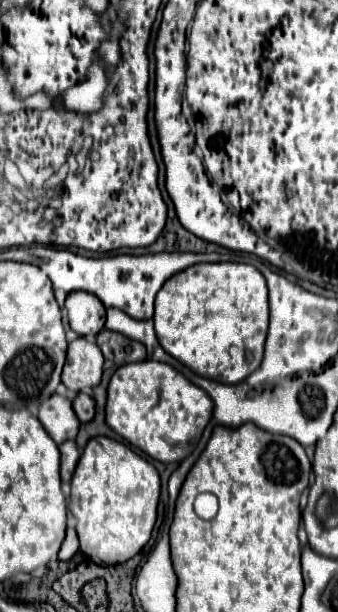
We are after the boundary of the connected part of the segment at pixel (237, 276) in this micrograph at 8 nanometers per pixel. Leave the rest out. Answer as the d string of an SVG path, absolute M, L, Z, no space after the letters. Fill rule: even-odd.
M195 264L163 284L157 292L153 320L159 344L173 358L203 378L221 384L239 384L263 360L269 328L267 282L249 264Z

